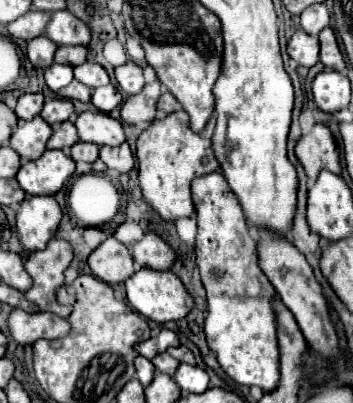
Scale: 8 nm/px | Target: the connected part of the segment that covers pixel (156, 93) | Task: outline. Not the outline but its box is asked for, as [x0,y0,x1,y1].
[120,82,162,126]

